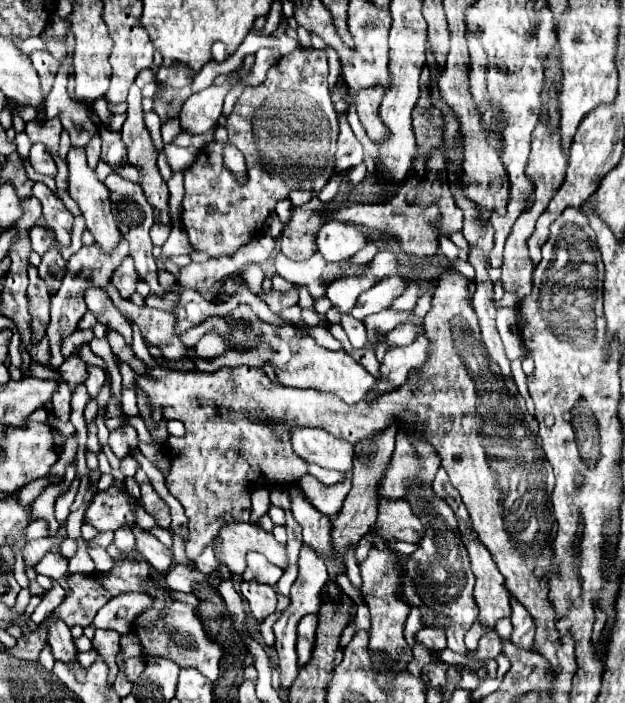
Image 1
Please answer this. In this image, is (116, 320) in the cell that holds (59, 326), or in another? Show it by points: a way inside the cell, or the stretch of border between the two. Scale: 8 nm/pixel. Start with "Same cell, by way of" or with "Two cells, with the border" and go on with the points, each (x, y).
Two cells, with the border (87, 310), (87, 305), (84, 299), (84, 293), (85, 290), (89, 287), (89, 284), (91, 283), (93, 285), (96, 285), (96, 287), (105, 288)

